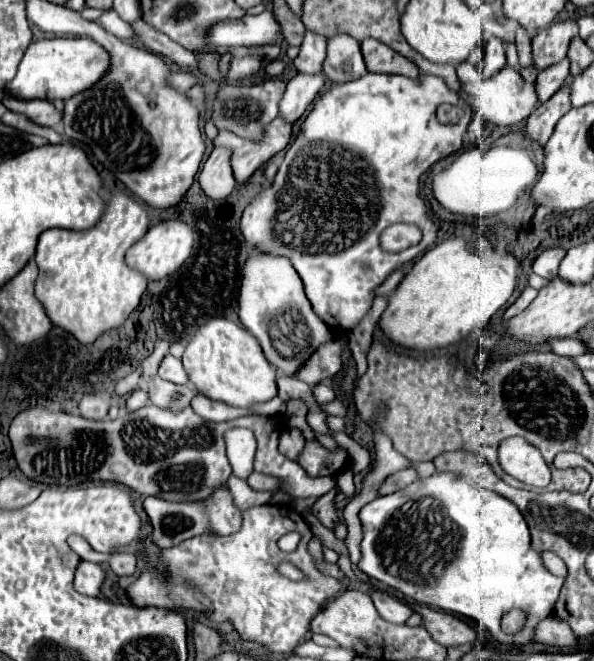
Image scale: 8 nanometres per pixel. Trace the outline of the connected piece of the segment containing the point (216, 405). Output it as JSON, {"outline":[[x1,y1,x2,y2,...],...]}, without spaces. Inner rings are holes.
{"outline":[[198,393,192,399,192,409,202,419,208,419,208,421,228,421,228,419,236,419,236,417,248,415,246,409,236,409,236,407,230,407,230,405,226,405,222,401,212,401,202,393]]}

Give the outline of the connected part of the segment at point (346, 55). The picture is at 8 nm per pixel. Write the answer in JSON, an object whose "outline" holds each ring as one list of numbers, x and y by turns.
{"outline":[[336,35,328,39,324,73,332,83,348,83,366,75,368,71,360,51,360,43,348,35]]}

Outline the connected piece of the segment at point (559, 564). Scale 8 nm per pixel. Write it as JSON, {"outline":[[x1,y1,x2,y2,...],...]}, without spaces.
{"outline":[[542,551,540,557,542,557,542,561,544,561,544,567,546,567,550,573,562,575,562,577,566,575,566,565,564,565,562,559,558,559,558,555,554,555,552,551]]}

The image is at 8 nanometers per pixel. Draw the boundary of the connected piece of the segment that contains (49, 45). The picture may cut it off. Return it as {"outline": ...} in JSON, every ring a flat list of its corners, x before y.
{"outline":[[88,37,82,39,42,39,30,43,26,49,18,73,6,83,6,91,18,99,70,99,72,95,88,89,108,69,108,53]]}

